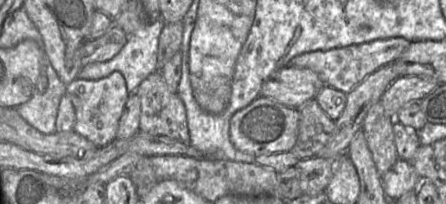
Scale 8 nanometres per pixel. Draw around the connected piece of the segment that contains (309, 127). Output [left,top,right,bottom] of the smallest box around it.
[290,97,335,159]

